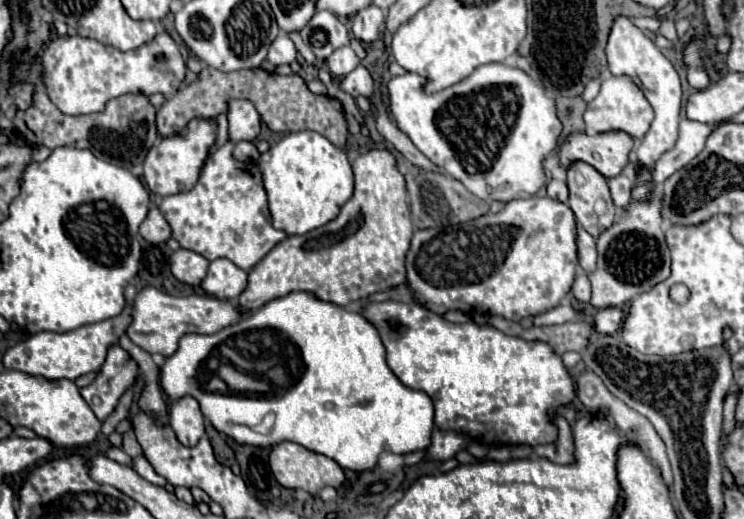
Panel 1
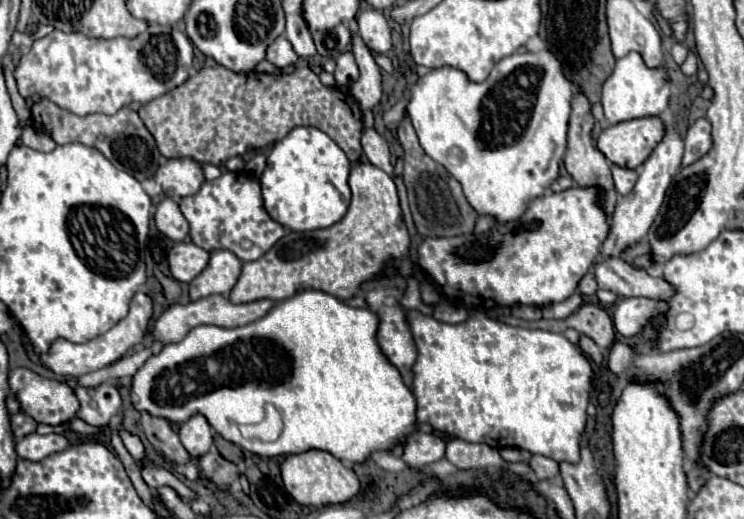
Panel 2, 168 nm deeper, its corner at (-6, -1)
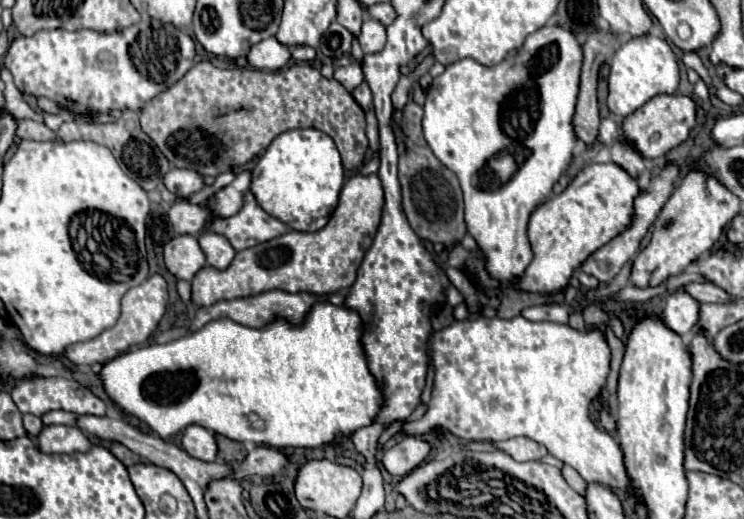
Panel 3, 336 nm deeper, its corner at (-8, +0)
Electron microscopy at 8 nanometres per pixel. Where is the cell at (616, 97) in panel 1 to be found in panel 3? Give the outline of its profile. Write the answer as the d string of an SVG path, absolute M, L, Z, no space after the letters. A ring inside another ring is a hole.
M642 34L622 42L610 62L610 76L608 76L608 108L614 116L626 118L650 98L658 94L674 94L678 88L680 70L676 56L666 40L654 34Z

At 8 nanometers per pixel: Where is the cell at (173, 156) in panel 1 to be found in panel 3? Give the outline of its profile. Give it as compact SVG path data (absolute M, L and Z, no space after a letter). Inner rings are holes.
M172 168L164 176L164 186L176 194L176 196L190 196L196 194L204 188L202 178L194 170L182 170L182 168Z

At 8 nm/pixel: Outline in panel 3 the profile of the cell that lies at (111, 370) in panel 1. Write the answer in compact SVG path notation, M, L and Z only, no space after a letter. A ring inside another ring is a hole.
M24 378L16 382L12 390L12 400L22 414L30 412L36 416L42 416L50 410L66 410L74 414L94 414L94 416L104 416L106 412L106 404L100 398L96 398L90 390L86 390L76 380L70 378Z

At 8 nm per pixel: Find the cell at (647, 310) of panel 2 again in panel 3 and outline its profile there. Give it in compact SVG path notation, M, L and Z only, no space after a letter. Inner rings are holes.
M676 290L674 294L670 294L668 302L664 304L662 320L666 322L668 328L678 332L680 336L688 336L698 324L700 318L698 312L700 312L700 302L692 298L688 292Z

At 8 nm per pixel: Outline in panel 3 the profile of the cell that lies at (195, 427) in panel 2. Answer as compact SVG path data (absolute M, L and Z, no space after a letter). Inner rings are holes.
M188 426L182 436L182 446L190 456L200 458L204 462L214 462L218 456L214 436L202 426Z

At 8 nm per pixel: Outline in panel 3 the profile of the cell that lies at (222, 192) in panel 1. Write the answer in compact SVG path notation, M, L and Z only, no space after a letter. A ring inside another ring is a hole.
M248 192L244 196L242 210L232 218L216 220L210 230L226 236L234 250L244 250L244 248L250 248L260 242L268 242L276 236L286 234L288 226L280 222L278 218L266 214L258 206L254 196Z

